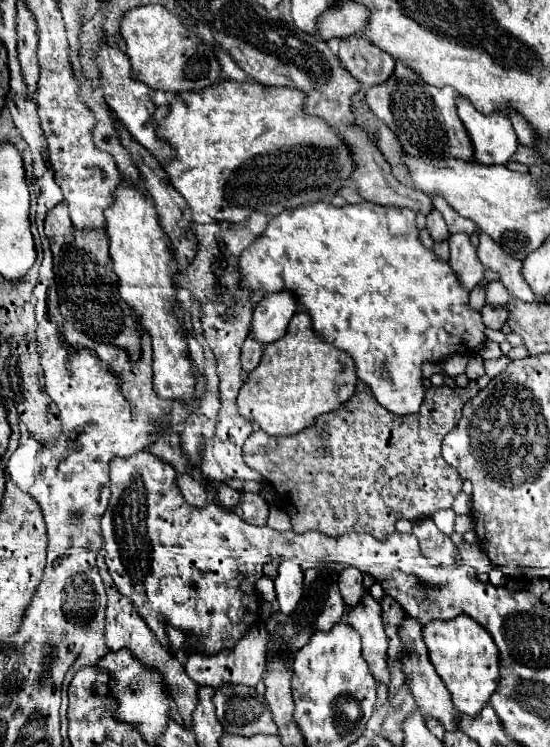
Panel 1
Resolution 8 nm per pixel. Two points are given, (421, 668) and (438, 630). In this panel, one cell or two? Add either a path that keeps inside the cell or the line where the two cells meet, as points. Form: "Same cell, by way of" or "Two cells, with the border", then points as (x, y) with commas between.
Two cells, with the border (423, 627), (422, 638), (427, 646), (429, 659), (437, 670), (439, 677), (441, 677), (442, 682), (449, 689), (454, 706), (460, 711), (460, 714)

